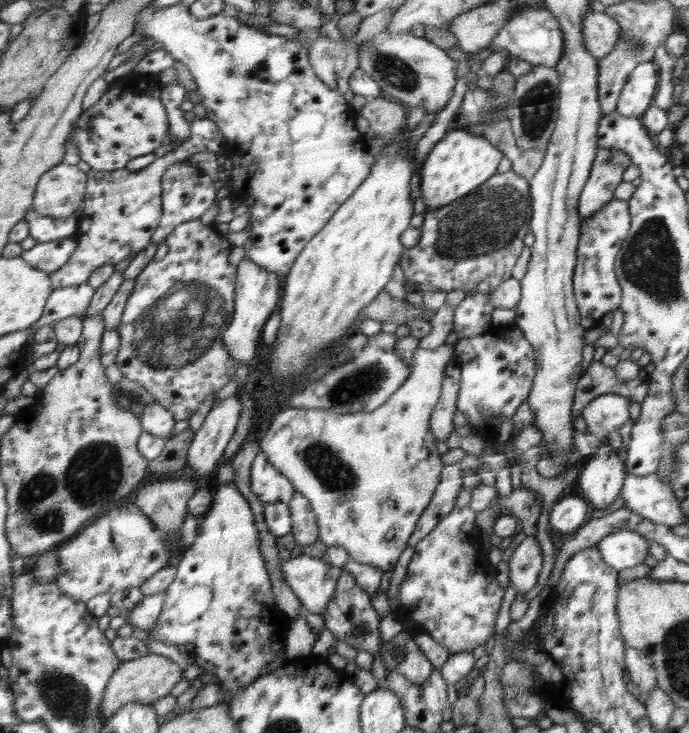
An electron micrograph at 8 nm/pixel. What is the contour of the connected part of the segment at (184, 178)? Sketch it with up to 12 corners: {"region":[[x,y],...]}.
{"region":[[170,165],[151,242],[200,218],[216,198],[212,176]]}

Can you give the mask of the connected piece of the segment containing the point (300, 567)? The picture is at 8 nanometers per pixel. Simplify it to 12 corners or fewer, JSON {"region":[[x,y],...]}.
{"region":[[304,554],[280,560],[305,613],[323,614],[340,569]]}

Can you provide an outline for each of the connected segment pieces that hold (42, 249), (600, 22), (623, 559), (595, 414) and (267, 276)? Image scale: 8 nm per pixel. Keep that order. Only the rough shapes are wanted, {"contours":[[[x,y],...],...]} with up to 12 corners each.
{"contours":[[[77,242],[39,243],[22,257],[50,274],[65,265]],[[593,9],[582,18],[586,51],[598,59],[621,35],[615,18]],[[631,530],[596,546],[617,571],[650,562],[648,540]],[[616,393],[583,409],[588,433],[598,438],[622,427],[631,401]],[[248,255],[238,266],[230,358],[248,364],[278,306],[280,279]]]}

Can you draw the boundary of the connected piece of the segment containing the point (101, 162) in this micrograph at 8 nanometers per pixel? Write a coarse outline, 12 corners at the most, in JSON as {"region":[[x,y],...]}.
{"region":[[152,75],[110,83],[70,135],[97,171],[125,168],[168,134]]}

